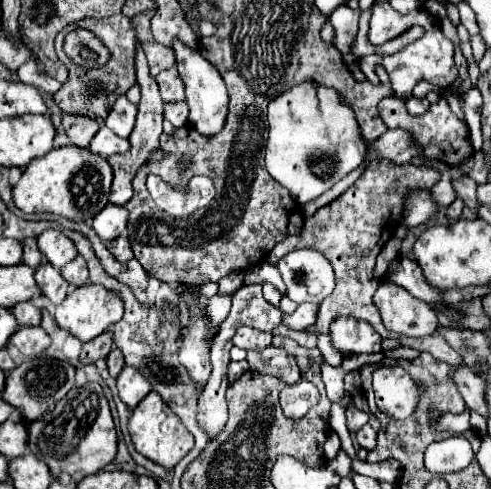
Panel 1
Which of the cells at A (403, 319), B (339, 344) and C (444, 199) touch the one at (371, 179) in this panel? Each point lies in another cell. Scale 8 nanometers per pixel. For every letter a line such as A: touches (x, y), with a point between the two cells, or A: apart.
A: touches (383, 323)
B: touches (358, 319)
C: touches (437, 182)

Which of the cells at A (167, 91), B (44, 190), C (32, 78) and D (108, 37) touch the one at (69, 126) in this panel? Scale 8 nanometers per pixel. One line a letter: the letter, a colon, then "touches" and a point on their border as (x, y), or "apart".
A: apart
B: touches (78, 146)
C: apart
D: touches (83, 115)

